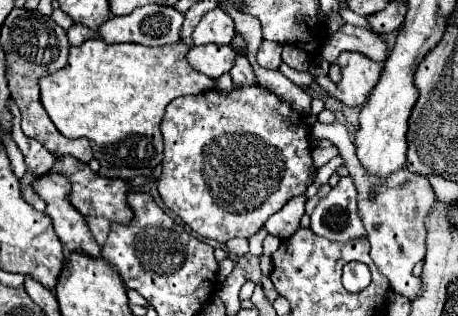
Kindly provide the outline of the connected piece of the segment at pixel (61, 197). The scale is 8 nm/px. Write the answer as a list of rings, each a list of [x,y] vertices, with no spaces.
[[[46,171],[42,177],[32,177],[32,173],[26,173],[26,179],[24,181],[28,181],[30,185],[34,185],[34,191],[46,201],[46,213],[52,217],[56,235],[64,243],[66,251],[82,249],[84,253],[90,253],[92,257],[100,257],[100,247],[92,239],[82,213],[78,213],[78,209],[74,209],[74,205],[70,205],[70,179],[66,175],[62,175],[62,173]]]

